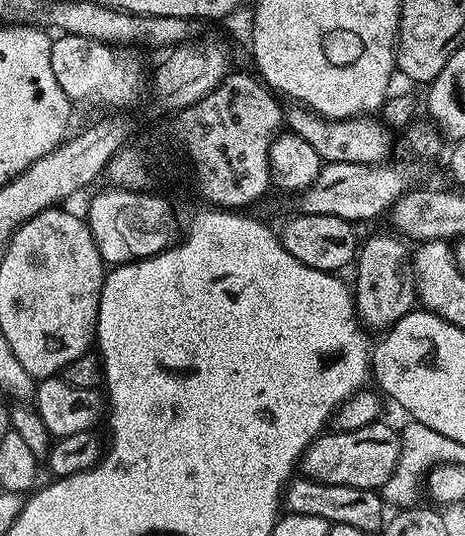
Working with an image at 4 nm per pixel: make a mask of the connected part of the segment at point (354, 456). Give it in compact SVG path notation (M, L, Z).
M385 422L362 427L362 430L328 430L313 440L303 454L302 472L309 480L326 482L334 486L362 486L383 489L384 483L394 474L400 457L399 431Z

